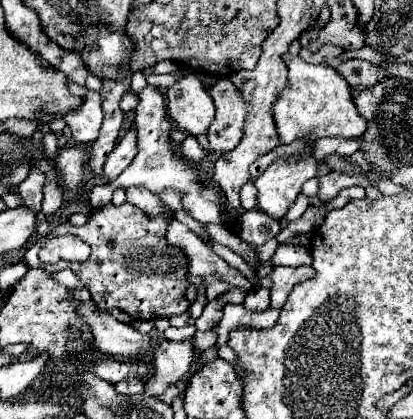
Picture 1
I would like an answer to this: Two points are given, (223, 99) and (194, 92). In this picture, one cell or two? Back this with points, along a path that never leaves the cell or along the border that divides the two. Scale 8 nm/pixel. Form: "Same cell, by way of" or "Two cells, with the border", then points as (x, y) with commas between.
Two cells, with the border (207, 133), (208, 128), (210, 128), (215, 118), (214, 101), (210, 96), (208, 88)

